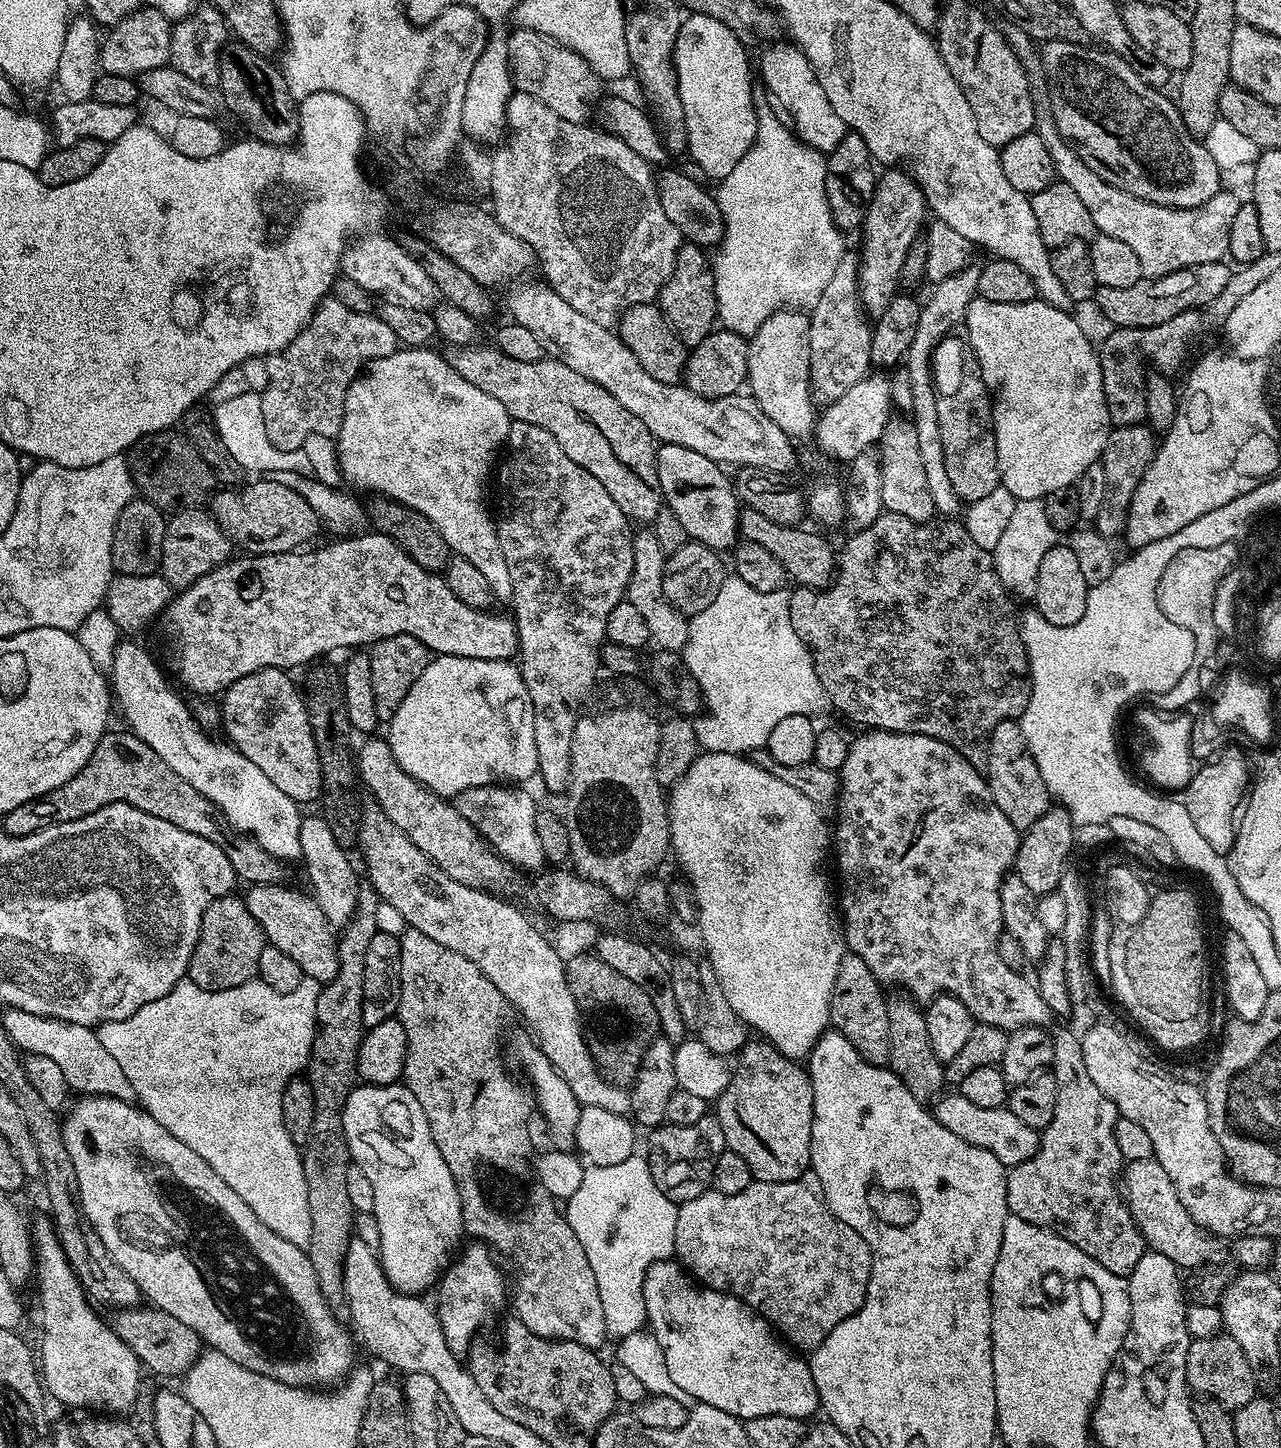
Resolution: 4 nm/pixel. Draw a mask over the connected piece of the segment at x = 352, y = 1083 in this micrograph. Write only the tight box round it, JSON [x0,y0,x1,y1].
[301,884,380,1310]

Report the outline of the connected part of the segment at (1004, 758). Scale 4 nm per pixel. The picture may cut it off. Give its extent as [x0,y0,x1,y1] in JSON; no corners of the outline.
[986,719,1050,830]

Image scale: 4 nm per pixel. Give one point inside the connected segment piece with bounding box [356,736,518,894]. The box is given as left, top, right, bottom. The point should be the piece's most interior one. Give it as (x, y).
(434, 824)

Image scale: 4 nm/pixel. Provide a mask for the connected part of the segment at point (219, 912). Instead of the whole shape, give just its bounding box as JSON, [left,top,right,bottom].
[187,894,265,992]

